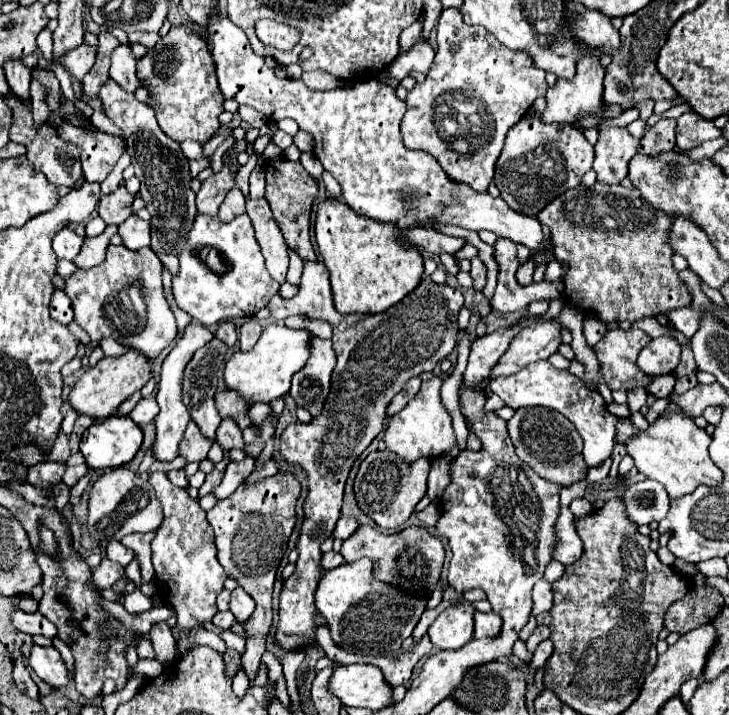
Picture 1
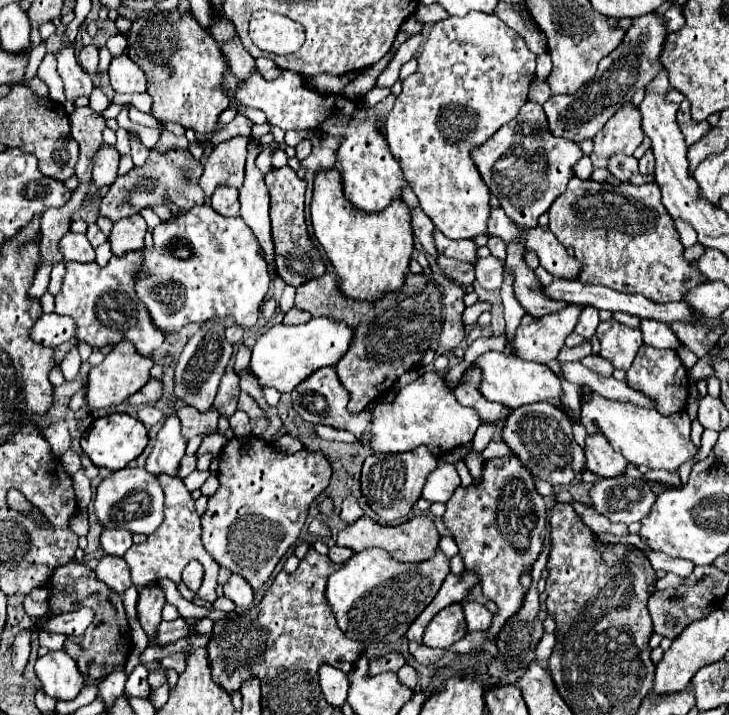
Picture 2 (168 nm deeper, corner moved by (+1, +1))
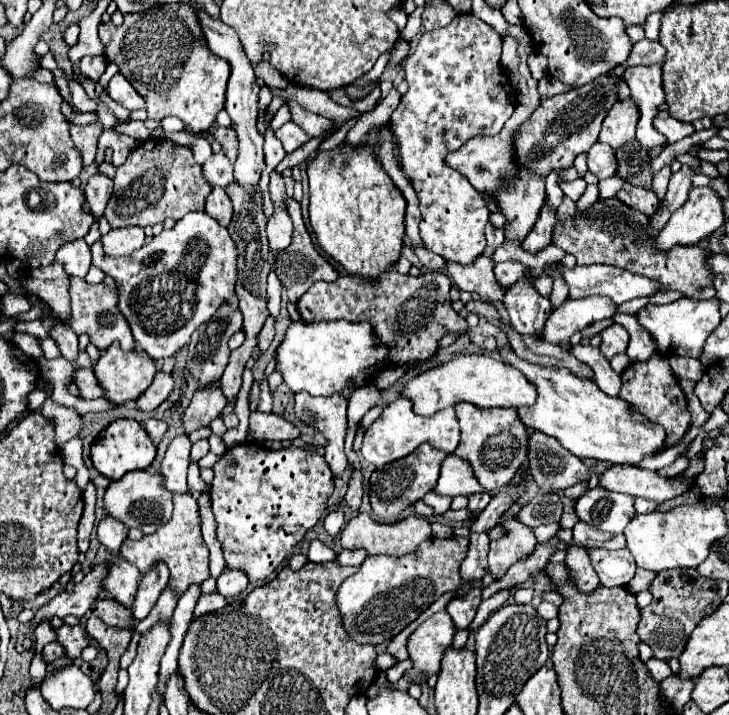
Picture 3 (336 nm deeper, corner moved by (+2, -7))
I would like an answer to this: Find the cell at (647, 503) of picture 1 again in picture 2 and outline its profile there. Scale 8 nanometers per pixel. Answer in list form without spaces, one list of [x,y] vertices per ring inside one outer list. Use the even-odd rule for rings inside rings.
[[[628,476],[596,480],[590,486],[592,508],[610,522],[638,522],[640,518],[648,516],[654,500],[656,496],[648,484]]]

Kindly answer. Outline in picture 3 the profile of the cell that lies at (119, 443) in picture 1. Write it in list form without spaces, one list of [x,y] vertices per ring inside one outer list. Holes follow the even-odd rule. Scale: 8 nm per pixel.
[[[115,420],[105,430],[99,432],[99,436],[91,444],[91,462],[95,470],[99,470],[103,476],[111,480],[119,480],[125,472],[131,470],[143,470],[147,468],[155,458],[155,446],[151,438],[147,438],[147,432],[143,426],[135,420]]]

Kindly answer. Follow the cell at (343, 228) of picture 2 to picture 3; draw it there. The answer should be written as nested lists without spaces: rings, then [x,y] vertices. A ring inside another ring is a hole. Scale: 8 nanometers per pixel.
[[[337,146],[329,152],[319,152],[307,164],[307,176],[309,176],[309,190],[311,190],[309,218],[319,246],[335,262],[339,262],[349,274],[375,282],[381,274],[393,268],[393,264],[401,256],[403,236],[405,236],[403,220],[405,220],[405,206],[407,206],[403,194],[387,176],[387,172],[377,162],[373,152],[365,146],[359,146],[355,150],[351,150],[349,146]]]

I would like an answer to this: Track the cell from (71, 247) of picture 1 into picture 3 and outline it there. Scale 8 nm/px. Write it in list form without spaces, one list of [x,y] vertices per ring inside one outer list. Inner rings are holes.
[[[83,238],[73,240],[73,242],[65,242],[59,250],[55,260],[65,268],[65,272],[69,276],[79,276],[85,278],[91,266],[91,252],[89,246]]]

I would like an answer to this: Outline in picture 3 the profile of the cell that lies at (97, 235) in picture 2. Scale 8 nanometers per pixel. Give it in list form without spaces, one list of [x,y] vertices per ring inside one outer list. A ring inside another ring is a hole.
[[[187,214],[183,216],[171,230],[163,230],[161,234],[153,236],[149,244],[145,244],[141,250],[135,250],[133,256],[123,258],[111,258],[103,252],[101,240],[97,240],[91,246],[93,264],[101,268],[107,276],[115,278],[119,286],[119,310],[123,310],[123,316],[131,324],[135,342],[153,358],[153,360],[165,360],[173,356],[179,348],[189,344],[191,334],[207,322],[215,310],[221,304],[229,304],[233,310],[239,308],[239,296],[235,294],[237,284],[237,246],[231,234],[225,226],[219,226],[209,214]]]

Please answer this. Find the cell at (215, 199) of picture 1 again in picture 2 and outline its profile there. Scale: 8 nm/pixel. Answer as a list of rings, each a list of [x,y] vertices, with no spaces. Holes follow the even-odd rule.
[[[232,138],[214,148],[204,164],[204,174],[200,178],[200,188],[210,200],[212,190],[218,186],[240,188],[244,182],[244,162],[246,162],[248,138]]]

